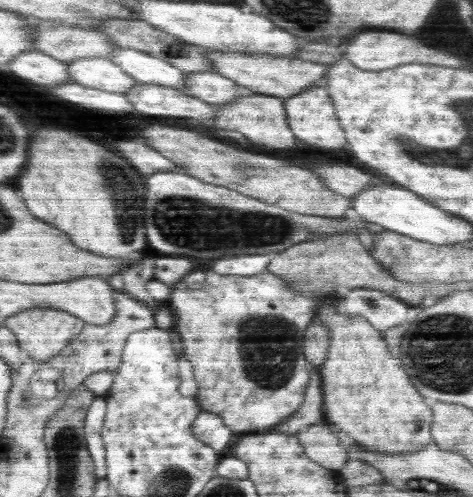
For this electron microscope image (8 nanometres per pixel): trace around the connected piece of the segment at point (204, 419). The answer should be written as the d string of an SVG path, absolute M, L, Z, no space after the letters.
M202 411L191 424L192 434L220 454L230 444L230 429L216 413Z

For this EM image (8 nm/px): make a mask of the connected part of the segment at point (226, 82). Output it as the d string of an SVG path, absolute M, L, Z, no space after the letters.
M185 71L185 92L218 106L254 93L251 88L240 86L233 80L220 76L217 71Z

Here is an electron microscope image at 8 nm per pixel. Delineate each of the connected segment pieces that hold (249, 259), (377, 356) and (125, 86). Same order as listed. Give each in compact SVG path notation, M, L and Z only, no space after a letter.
M258 254L258 256L236 256L236 258L222 258L212 264L212 272L222 276L255 276L266 271L273 256Z
M320 303L314 313L314 320L328 327L330 342L327 357L319 369L323 390L323 408L326 411L328 424L334 424L346 441L351 441L368 450L400 454L416 452L432 442L430 427L433 412L416 392L416 388L408 382L408 374L404 372L400 360L392 358L383 332L376 330L362 316L342 316L334 304Z
M86 57L66 63L71 80L90 88L124 93L139 84L109 58Z

